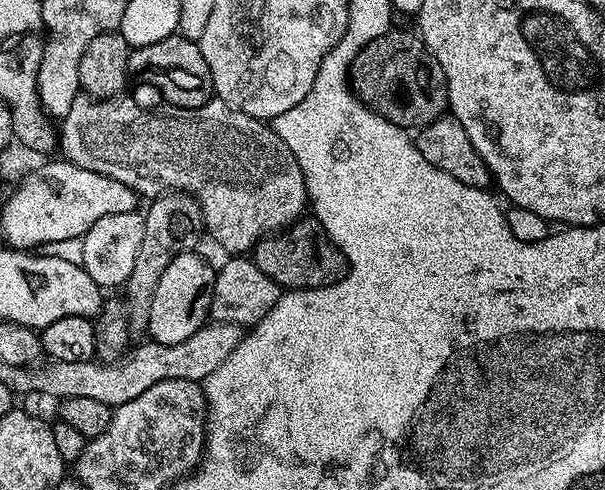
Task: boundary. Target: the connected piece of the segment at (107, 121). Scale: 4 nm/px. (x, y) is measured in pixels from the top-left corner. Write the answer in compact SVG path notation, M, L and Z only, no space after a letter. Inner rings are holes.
M119 93L112 96L111 99L91 99L89 95L79 94L78 99L73 102L65 117L60 121L58 129L58 147L62 149L63 158L70 163L74 163L80 169L88 169L92 173L100 173L128 185L139 196L157 197L163 194L164 189L171 192L187 192L194 197L202 210L202 221L208 235L211 235L213 242L219 247L223 247L231 253L246 253L253 248L259 239L269 236L271 233L281 232L291 225L299 222L298 214L308 207L306 197L306 178L302 176L302 166L296 161L296 157L284 145L284 141L273 129L273 126L267 125L263 120L253 119L251 115L243 115L241 111L234 110L227 103L215 102L212 115L198 115L202 113L166 113L170 115L161 115L158 111L149 111L146 107L141 107L134 99L129 99L128 94ZM222 119L226 119L226 147L222 147ZM198 179L214 179L214 183L198 183Z

